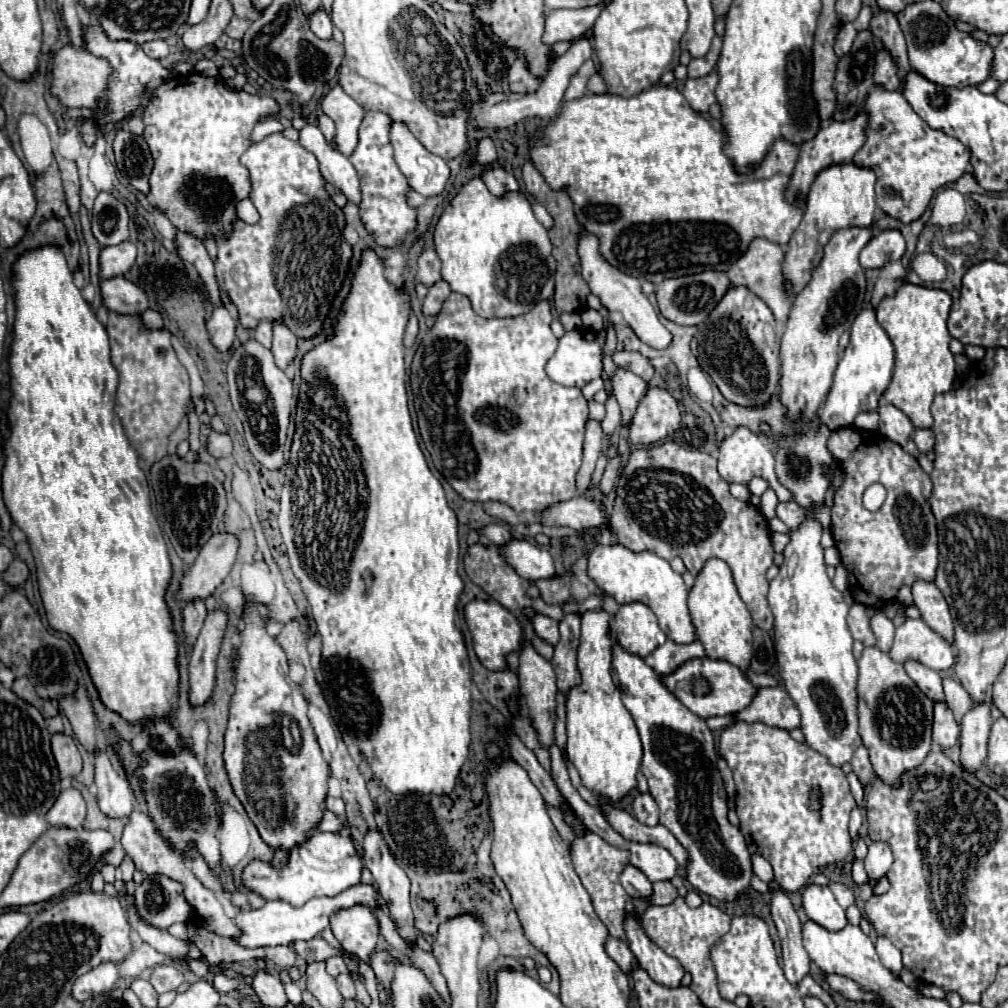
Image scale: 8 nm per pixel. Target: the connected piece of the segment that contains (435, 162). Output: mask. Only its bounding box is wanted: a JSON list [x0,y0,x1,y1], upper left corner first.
[390,120,450,198]

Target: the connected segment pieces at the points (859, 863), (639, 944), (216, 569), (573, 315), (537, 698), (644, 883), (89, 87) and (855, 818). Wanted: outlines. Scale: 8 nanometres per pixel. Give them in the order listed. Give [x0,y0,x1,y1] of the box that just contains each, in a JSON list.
[[851,859,868,885],[624,918,684,988],[178,532,240,600],[560,312,582,330],[518,640,556,748],[620,866,652,900],[52,46,112,110],[849,806,863,840]]

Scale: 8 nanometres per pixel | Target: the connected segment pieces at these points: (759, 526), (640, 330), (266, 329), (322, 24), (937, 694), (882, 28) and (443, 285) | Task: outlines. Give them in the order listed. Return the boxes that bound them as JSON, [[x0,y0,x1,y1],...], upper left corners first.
[[610,442,774,630],[580,230,672,348],[252,320,272,348],[310,10,332,38],[904,660,944,702],[870,10,910,78],[422,280,450,316]]

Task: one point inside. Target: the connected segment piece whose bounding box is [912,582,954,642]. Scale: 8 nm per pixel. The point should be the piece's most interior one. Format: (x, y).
(927, 598)

